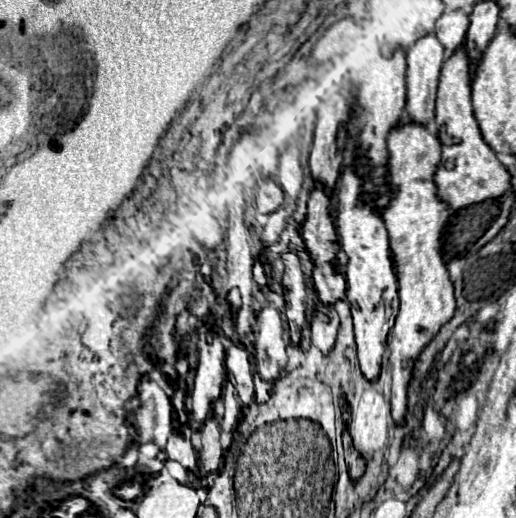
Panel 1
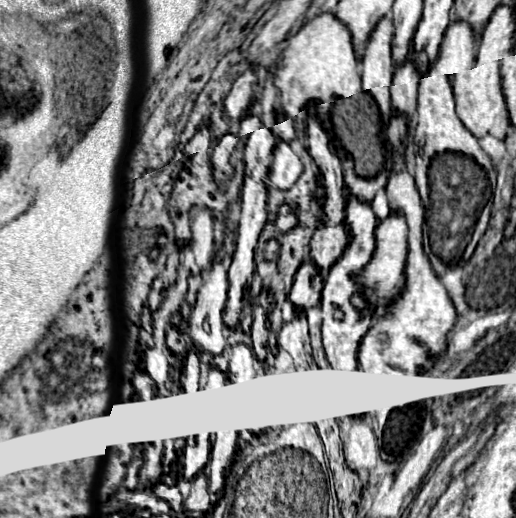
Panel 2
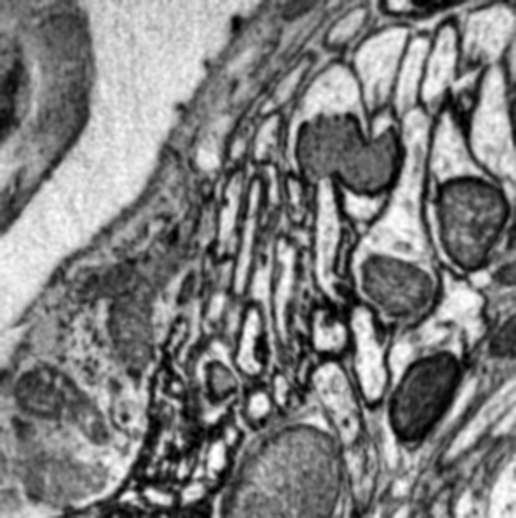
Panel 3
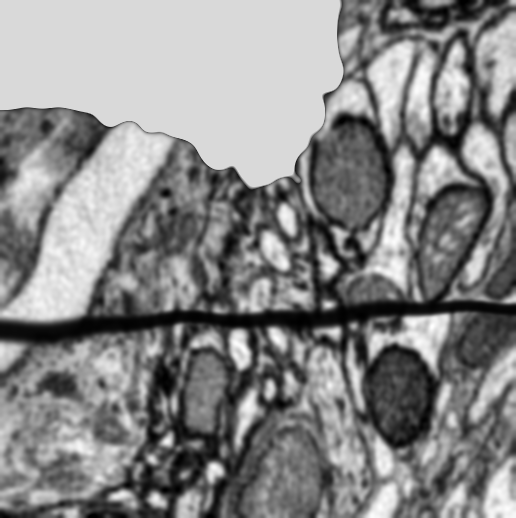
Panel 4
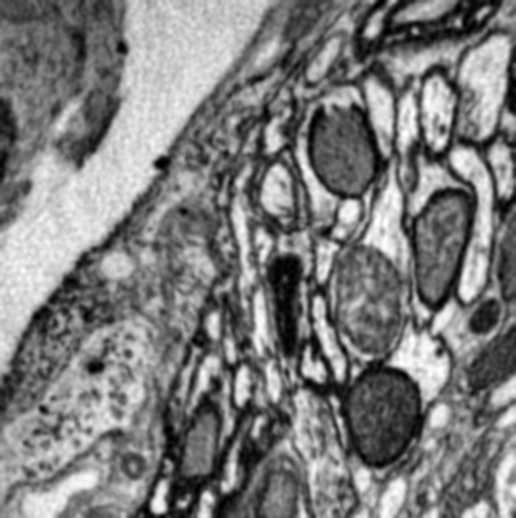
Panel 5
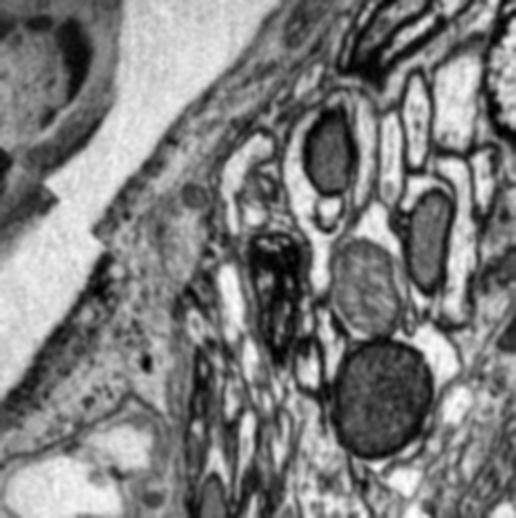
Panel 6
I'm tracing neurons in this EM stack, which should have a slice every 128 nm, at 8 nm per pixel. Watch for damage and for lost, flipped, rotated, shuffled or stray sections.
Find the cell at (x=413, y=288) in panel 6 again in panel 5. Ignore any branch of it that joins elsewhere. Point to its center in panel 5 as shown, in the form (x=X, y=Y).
(x=424, y=311)

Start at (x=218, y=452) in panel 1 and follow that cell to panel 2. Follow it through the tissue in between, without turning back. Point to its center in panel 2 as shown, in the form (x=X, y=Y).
(x=199, y=503)

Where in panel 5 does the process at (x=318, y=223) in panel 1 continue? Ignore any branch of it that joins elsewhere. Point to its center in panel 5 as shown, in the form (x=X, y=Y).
(x=314, y=370)

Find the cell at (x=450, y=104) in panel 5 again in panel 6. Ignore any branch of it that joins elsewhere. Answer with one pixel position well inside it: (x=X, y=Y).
(x=416, y=110)

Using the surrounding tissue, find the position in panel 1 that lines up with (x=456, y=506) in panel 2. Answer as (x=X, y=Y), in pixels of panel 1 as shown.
(x=468, y=498)

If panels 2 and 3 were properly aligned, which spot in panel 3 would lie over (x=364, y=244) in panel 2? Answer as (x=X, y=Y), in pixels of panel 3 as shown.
(x=376, y=253)

